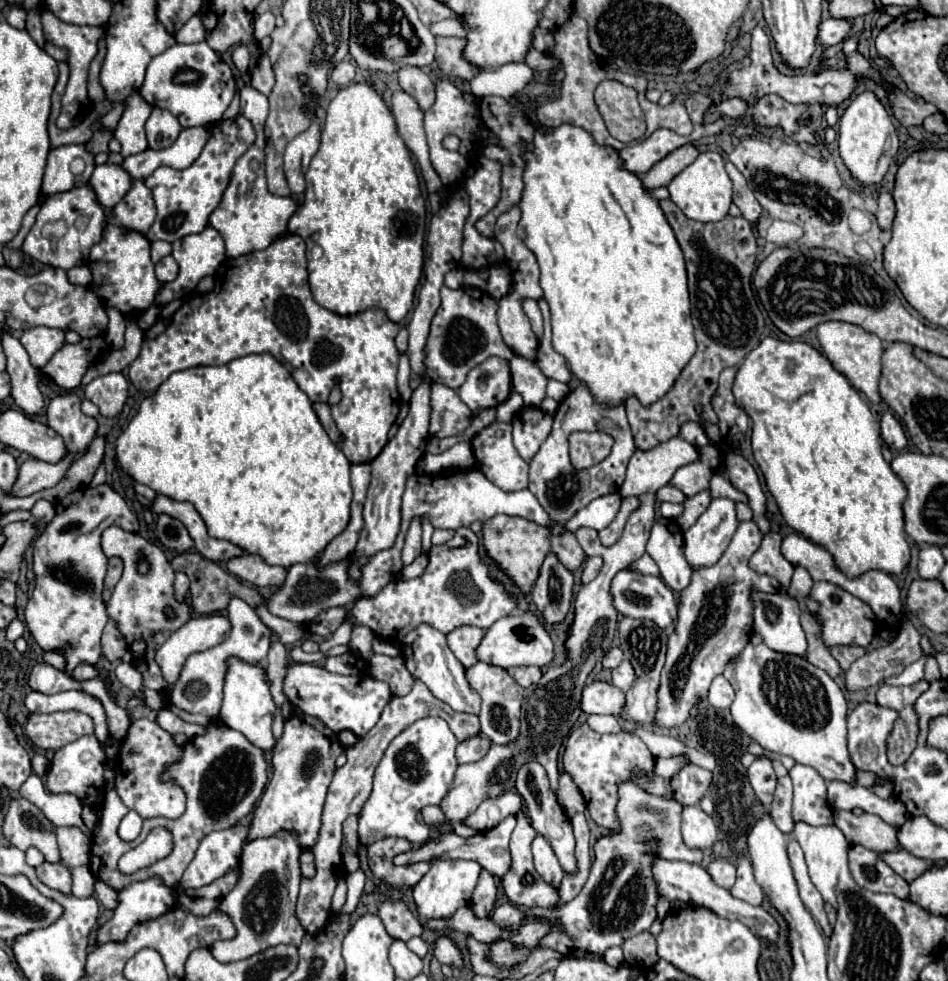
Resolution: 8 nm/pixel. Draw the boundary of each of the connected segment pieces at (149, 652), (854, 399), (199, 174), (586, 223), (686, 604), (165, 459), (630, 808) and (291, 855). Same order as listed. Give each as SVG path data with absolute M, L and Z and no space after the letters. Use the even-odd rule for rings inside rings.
M116 525L104 529L102 549L106 549L106 557L120 557L124 561L124 573L112 591L112 599L108 601L108 615L116 623L130 653L134 655L132 665L142 673L144 687L166 691L168 683L160 675L154 655L164 645L164 639L168 639L172 631L180 629L190 619L190 605L178 603L174 599L174 569L160 547L146 541L138 533L128 533ZM164 607L172 607L176 611L176 619L170 621L164 615Z
M764 337L758 347L754 347L746 357L744 363L736 371L736 379L732 385L732 393L736 399L736 405L746 411L746 415L752 421L752 455L754 461L758 463L766 487L772 493L772 497L778 503L778 509L784 517L784 521L800 535L808 537L810 541L822 545L824 549L832 551L836 567L844 571L848 577L856 577L868 569L880 569L886 573L902 573L902 569L910 563L910 545L906 541L906 531L904 531L904 513L902 513L902 501L906 497L906 489L902 481L896 477L896 473L890 469L890 465L882 457L882 445L880 443L880 431L877 420L870 413L870 407L866 401L858 395L858 391L848 383L848 379L832 367L832 363L812 345L802 343L802 341L780 341L774 337Z
M236 115L232 119L222 119L210 125L210 137L200 153L200 157L186 169L176 171L172 167L158 167L148 179L144 179L144 185L152 191L154 203L156 203L156 221L146 233L150 241L168 241L174 243L186 235L200 233L208 225L210 213L218 207L224 189L228 187L234 163L248 147L254 143L254 129L252 123L244 115Z
M562 123L556 129L536 125L534 129L534 149L524 151L524 189L522 199L518 203L522 215L518 223L518 235L524 235L524 245L536 255L536 261L540 265L540 287L544 291L544 299L550 305L552 313L552 343L554 349L566 357L570 371L588 385L596 401L606 401L608 405L618 405L620 401L628 399L630 395L636 395L642 405L650 405L656 399L664 397L666 391L674 385L684 365L690 361L690 357L696 351L694 341L694 327L690 321L690 299L688 299L688 285L686 285L686 267L684 267L684 255L682 249L674 237L674 231L670 223L664 217L664 211L660 209L658 199L652 197L652 193L642 185L642 179L624 169L622 159L616 149L598 145L588 131L582 127L576 127L572 123Z
M752 521L740 523L722 559L712 567L696 569L690 585L680 593L680 611L674 623L674 633L668 639L666 663L660 675L654 725L666 729L682 725L696 699L704 699L708 695L712 679L720 675L724 667L748 645L752 635L750 589L756 587L758 591L768 593L780 589L774 577L760 575L748 567L748 559L760 547L760 541L762 533Z
M252 353L246 357L232 359L226 365L220 367L192 367L186 371L172 373L154 395L146 397L140 403L138 413L130 421L128 429L118 437L116 441L116 457L122 469L132 475L138 483L152 487L158 495L166 495L176 501L188 501L196 507L196 511L202 515L208 535L216 539L226 539L230 543L236 543L248 553L260 555L266 563L290 567L294 563L308 563L316 559L324 547L344 531L350 519L350 501L352 501L352 487L350 487L350 463L346 455L336 447L336 443L330 441L326 435L310 397L298 387L298 383L292 379L292 375L284 369L284 365L270 353Z
M634 779L622 781L618 785L618 829L610 835L600 837L594 843L594 863L588 875L586 885L580 895L558 909L518 909L512 903L502 903L496 907L492 919L500 927L508 927L512 933L518 931L520 923L528 915L540 915L544 919L560 919L564 931L552 929L542 941L540 947L550 947L564 957L588 957L602 959L604 951L612 945L622 945L626 939L648 931L656 921L656 903L658 891L656 881L652 877L652 859L668 859L668 861L686 861L686 863L702 863L702 851L688 849L680 835L680 815L682 805L672 797L664 799L652 795L638 787Z
M278 831L272 837L252 839L244 845L240 861L240 879L236 887L220 901L220 911L228 913L236 925L236 937L230 941L216 941L210 951L220 963L240 961L256 955L272 945L290 943L300 945L304 929L294 915L300 887L300 847L294 831Z

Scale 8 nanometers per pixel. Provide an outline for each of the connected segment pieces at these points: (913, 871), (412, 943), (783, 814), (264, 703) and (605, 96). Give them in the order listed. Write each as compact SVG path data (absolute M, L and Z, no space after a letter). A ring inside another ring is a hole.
M898 849L898 851L890 851L890 853L882 853L882 859L906 881L912 881L916 877L920 877L924 871L928 871L928 867L932 867L932 863L928 863L928 859L916 859L912 853Z
M420 937L410 939L410 941L408 941L408 947L410 947L418 957L426 957L426 955L430 953L430 945L428 945L424 939L420 939Z
M786 775L786 777L778 779L774 803L770 805L770 815L772 815L774 823L786 835L792 833L792 827L794 827L790 809L792 809L792 781L790 781L790 775Z
M228 659L226 677L224 677L224 701L220 709L220 723L232 727L248 737L250 743L260 747L262 751L270 751L276 741L272 737L272 717L274 717L274 701L268 687L268 673L260 665L246 663L242 659Z
M602 81L596 89L596 105L612 137L622 143L644 137L644 113L638 105L634 89L624 87L618 81Z

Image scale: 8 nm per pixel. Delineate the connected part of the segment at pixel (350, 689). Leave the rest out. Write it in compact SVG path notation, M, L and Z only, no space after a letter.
M292 663L284 679L284 693L294 707L302 713L320 719L328 729L340 733L344 729L354 731L358 737L364 737L380 719L382 709L394 697L386 681L372 679L370 675L336 675L316 665Z

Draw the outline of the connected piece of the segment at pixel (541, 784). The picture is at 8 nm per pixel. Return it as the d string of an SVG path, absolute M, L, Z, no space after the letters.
M528 763L528 765L524 765L518 771L516 789L518 789L518 793L524 799L526 813L530 817L530 821L532 821L532 827L552 845L552 849L554 849L554 853L556 853L556 857L558 857L560 867L564 869L564 873L574 875L578 871L578 867L576 867L576 857L574 857L574 845L576 845L576 841L574 841L574 833L572 833L572 823L564 815L564 809L558 805L556 793L552 791L552 787L548 783L544 767L540 763Z

